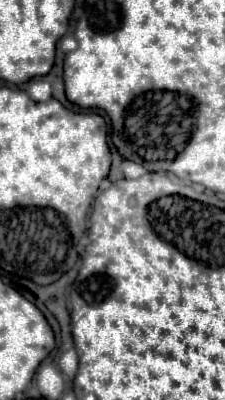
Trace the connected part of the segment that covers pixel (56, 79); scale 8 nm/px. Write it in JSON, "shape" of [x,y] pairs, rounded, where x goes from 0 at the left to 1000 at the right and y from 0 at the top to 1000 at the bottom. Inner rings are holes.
{"shape":[[[271,125],[249,128],[249,148],[244,148],[244,160],[218,185],[182,193],[160,193],[160,195],[182,195],[182,200],[200,200],[200,205],[218,205],[218,215],[227,215],[227,245],[244,245],[244,250],[262,250],[298,275],[316,275],[316,280],[404,280],[400,275],[356,270],[351,265],[324,260],[311,255],[293,238],[289,238],[289,218],[284,218],[284,200],[280,200],[280,150],[289,145],[289,135]]]}

